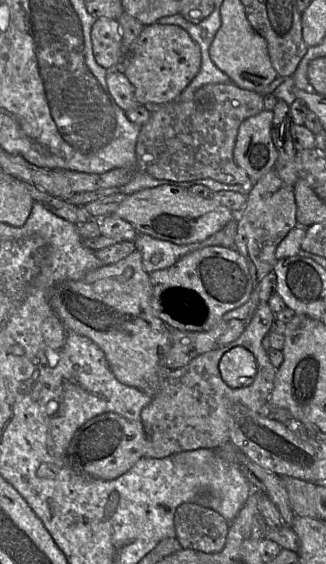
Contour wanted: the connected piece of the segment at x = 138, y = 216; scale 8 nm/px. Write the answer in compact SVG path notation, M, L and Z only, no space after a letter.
M176 185L146 188L127 195L113 214L132 224L138 234L177 245L203 241L220 231L235 216L229 208L215 203L210 197L195 196L188 189Z

